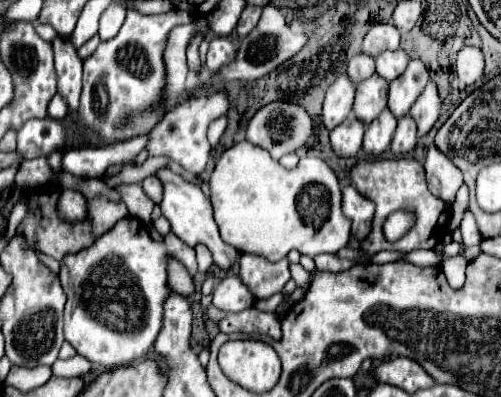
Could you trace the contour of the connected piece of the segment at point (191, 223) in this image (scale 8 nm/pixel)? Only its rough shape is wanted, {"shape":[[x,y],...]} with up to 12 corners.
{"shape":[[161,168],[161,212],[187,246],[205,244],[219,270],[241,250],[221,240],[199,186]]}

